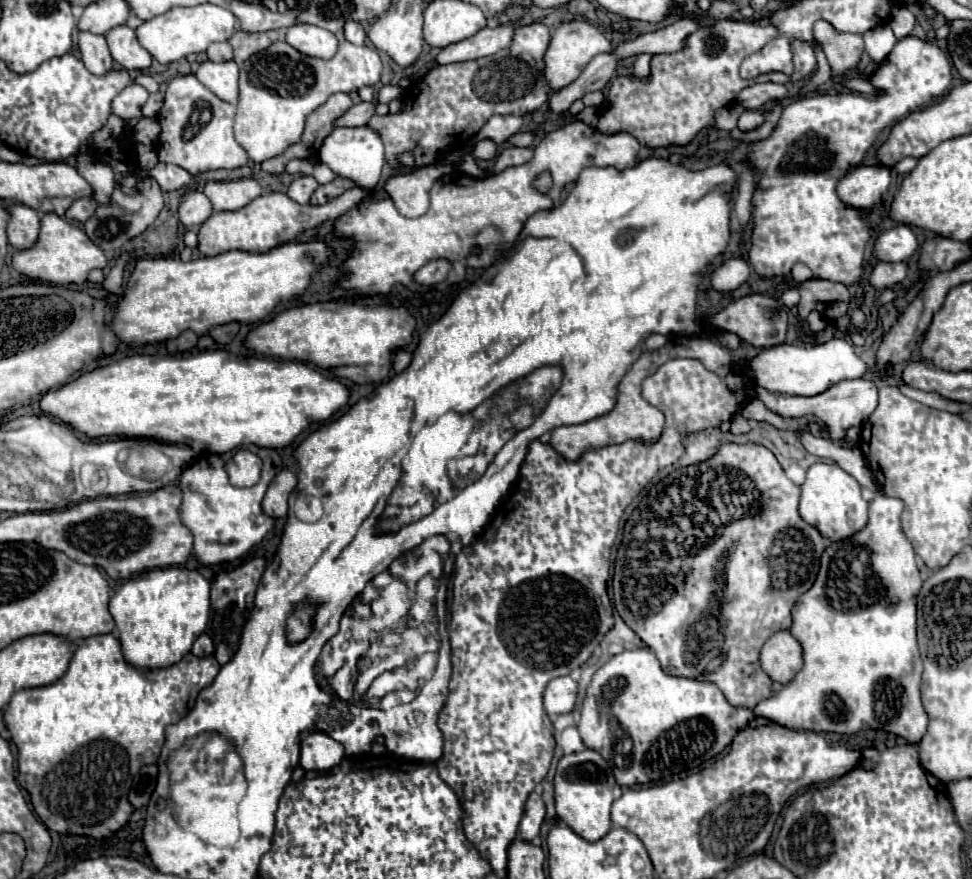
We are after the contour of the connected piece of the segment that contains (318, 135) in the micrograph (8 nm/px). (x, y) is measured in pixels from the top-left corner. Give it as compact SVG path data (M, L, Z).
M340 92L330 96L320 108L316 108L308 118L306 118L306 126L304 132L298 140L298 144L292 144L290 148L286 148L286 152L282 152L282 156L274 156L266 162L262 162L262 170L272 172L272 174L280 174L284 172L286 164L292 158L318 158L318 150L324 142L324 138L332 132L332 122L342 116L348 108L352 106L352 100L348 94Z

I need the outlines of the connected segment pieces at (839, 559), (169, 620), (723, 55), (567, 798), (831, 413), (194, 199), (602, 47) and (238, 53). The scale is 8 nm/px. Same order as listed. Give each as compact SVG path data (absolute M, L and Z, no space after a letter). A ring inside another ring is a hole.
M876 490L870 500L868 524L854 536L832 542L822 552L818 578L812 588L796 600L792 612L790 632L802 644L804 666L790 684L784 684L770 698L754 706L756 716L792 730L838 734L856 734L862 730L864 722L870 728L898 734L910 744L922 740L928 726L928 716L920 700L922 660L916 644L916 594L922 586L922 578L914 548L900 528L902 508L902 500Z
M156 568L130 578L110 600L122 652L136 668L164 668L182 660L210 618L210 580L196 570Z
M718 20L714 24L698 26L686 40L686 46L674 54L658 54L652 58L652 80L642 86L636 78L618 76L614 78L610 92L608 92L608 106L604 108L598 130L606 134L614 132L630 132L640 144L658 148L658 146L686 146L702 128L714 128L714 114L718 108L730 106L736 102L740 90L756 84L756 82L776 82L788 84L808 78L816 70L816 56L804 40L794 40L794 72L792 76L784 76L780 72L762 74L754 80L744 80L738 74L738 68L746 56L752 52L762 50L770 40L778 36L778 28L772 24L760 26L752 22L738 22L738 20ZM650 94L654 96L654 108L650 118L644 118L642 124L636 124L636 118L626 116L626 110L636 106L636 96Z
M586 748L560 758L554 776L556 814L584 840L596 842L606 836L606 832L612 828L610 806L618 796L622 796L622 788L616 784L612 768L598 752Z
M844 380L838 382L836 386L832 386L830 390L812 396L812 398L802 398L802 396L782 396L782 394L772 394L760 386L754 386L754 398L762 400L770 410L778 412L780 416L786 418L818 418L818 422L822 422L824 430L828 432L830 440L840 446L840 448L858 448L856 442L846 440L846 430L852 426L862 426L868 416L874 412L874 408L878 406L878 388L872 380Z
M190 192L180 202L180 222L188 228L200 226L212 214L212 204L202 192Z
M570 20L570 22L562 22L556 32L550 38L548 50L544 52L544 68L546 68L546 82L552 90L560 90L564 86L568 86L570 82L574 82L580 72L584 70L584 66L600 52L612 52L612 44L610 40L604 38L604 34L588 24L586 20Z
M236 30L228 42L234 50L234 62L242 64L252 54L266 50L278 38L280 38L280 32L276 32L276 30L270 30L270 32L242 32L242 30Z

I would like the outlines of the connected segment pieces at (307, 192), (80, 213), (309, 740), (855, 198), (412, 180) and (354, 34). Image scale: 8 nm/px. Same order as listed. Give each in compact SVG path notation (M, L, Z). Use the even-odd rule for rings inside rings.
M302 176L302 178L296 178L290 188L288 188L288 196L292 200L296 200L298 204L308 204L310 202L310 196L314 194L314 190L318 188L318 182L312 178L312 176Z
M82 198L82 200L76 200L68 212L66 212L66 218L70 220L78 220L78 222L86 222L90 216L94 216L98 204L94 198Z
M310 732L300 742L300 766L304 770L330 770L344 758L344 746L324 732Z
M858 166L838 182L838 198L852 208L872 208L886 194L890 170L884 166Z
M440 164L424 166L418 170L408 170L406 174L398 172L390 176L384 190L394 200L402 216L422 216L430 204L428 202L430 188L446 172L450 172L450 166L440 166Z
M348 20L348 22L346 22L346 40L352 42L352 44L364 44L364 40L366 40L364 28L362 28L358 22Z

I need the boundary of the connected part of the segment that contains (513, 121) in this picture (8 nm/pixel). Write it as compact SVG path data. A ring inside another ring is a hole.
M492 116L488 124L474 136L478 140L494 140L496 144L504 144L512 134L524 128L522 116Z

